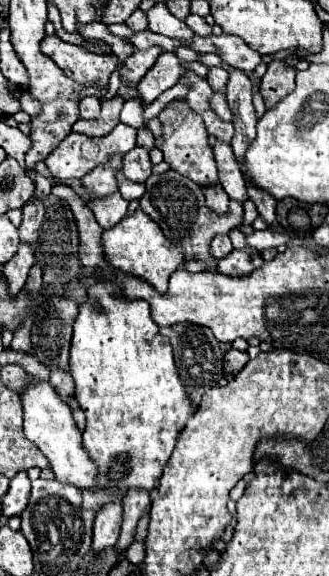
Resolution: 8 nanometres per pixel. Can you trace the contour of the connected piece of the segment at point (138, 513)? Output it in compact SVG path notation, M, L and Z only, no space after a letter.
M132 489L130 493L126 493L124 523L122 523L120 539L116 543L118 549L126 549L130 545L134 529L136 529L136 523L148 509L150 509L150 493L142 493L142 489Z

